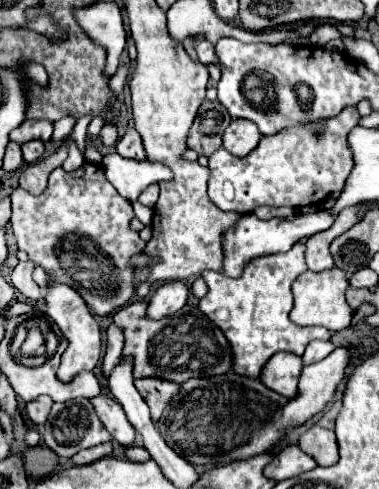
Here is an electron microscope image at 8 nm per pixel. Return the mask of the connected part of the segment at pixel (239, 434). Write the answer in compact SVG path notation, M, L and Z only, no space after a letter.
M142 300L128 304L114 314L114 324L118 324L124 330L124 336L126 336L124 356L128 356L128 354L134 356L134 376L136 378L162 378L162 380L170 380L176 384L184 382L180 386L180 392L172 396L170 404L166 404L160 424L178 426L178 428L170 430L172 436L168 436L168 442L182 458L186 458L194 466L198 466L198 464L228 464L228 462L246 460L246 458L252 458L252 456L258 456L258 454L264 454L264 452L270 452L272 448L276 448L284 440L288 430L306 424L310 418L314 418L316 414L320 414L326 408L326 404L332 400L332 396L336 392L336 386L344 378L344 370L348 366L348 358L352 352L350 348L336 348L324 360L304 366L302 376L300 376L298 396L280 408L272 408L272 394L260 380L252 380L248 376L230 372L230 368L232 368L230 342L226 340L222 330L216 328L216 324L206 314L202 314L196 306L186 304L184 308L180 308L178 312L174 312L162 320L150 320L146 316L146 308L148 308L148 302L142 302Z

